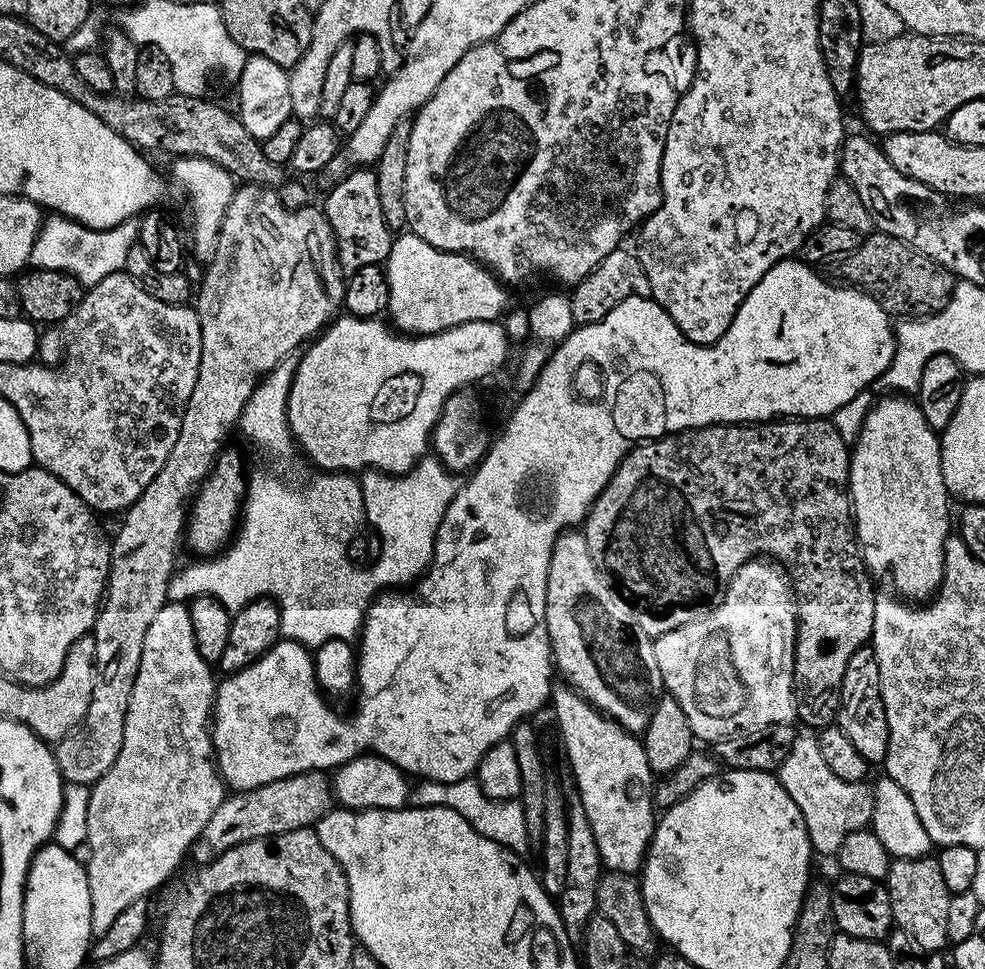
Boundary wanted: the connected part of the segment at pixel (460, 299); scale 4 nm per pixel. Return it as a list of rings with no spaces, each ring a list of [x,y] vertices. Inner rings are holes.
[[[410,230],[400,235],[393,239],[386,271],[390,282],[387,315],[401,333],[429,336],[471,320],[500,318],[508,300],[505,285],[479,260],[459,252],[441,252]]]

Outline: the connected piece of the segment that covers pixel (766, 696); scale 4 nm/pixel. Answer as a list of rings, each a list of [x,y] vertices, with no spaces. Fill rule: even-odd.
[[[757,558],[743,564],[724,591],[722,602],[694,622],[655,637],[654,658],[662,674],[664,692],[682,706],[697,741],[715,742],[733,736],[752,720],[753,729],[792,724],[797,719],[794,666],[796,665],[796,598],[785,571],[775,562]]]

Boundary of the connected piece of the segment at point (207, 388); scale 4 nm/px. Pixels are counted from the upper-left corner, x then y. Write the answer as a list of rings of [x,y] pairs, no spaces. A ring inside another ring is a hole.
[[[241,183],[233,191],[230,204],[226,206],[226,212],[222,218],[220,237],[207,264],[208,273],[201,278],[200,284],[198,280],[198,295],[194,300],[194,307],[202,326],[202,362],[198,366],[198,382],[194,382],[194,394],[190,394],[190,402],[186,406],[186,414],[182,418],[182,430],[178,430],[178,442],[174,442],[174,450],[170,450],[170,458],[166,458],[166,466],[162,466],[162,470],[158,470],[154,482],[150,482],[150,486],[146,486],[146,490],[142,490],[142,494],[137,498],[136,502],[130,505],[123,513],[122,519],[124,519],[124,525],[117,530],[116,536],[114,532],[114,539],[112,540],[112,565],[108,571],[108,587],[100,605],[100,613],[96,615],[96,626],[90,633],[96,639],[96,681],[94,682],[94,690],[90,698],[90,706],[86,710],[86,718],[80,724],[80,727],[71,736],[67,736],[65,740],[59,741],[54,748],[56,761],[60,767],[60,774],[69,784],[82,784],[85,786],[95,784],[98,778],[102,778],[102,774],[106,774],[106,770],[110,770],[110,766],[114,766],[114,758],[118,758],[118,750],[122,750],[122,726],[126,726],[126,706],[130,702],[130,690],[134,690],[134,678],[138,674],[138,662],[142,662],[142,642],[146,642],[146,630],[150,630],[150,622],[154,622],[158,610],[162,610],[162,606],[169,603],[166,586],[178,564],[178,561],[176,561],[176,547],[182,544],[186,536],[186,505],[193,499],[198,485],[208,475],[212,465],[216,463],[216,458],[222,451],[220,443],[227,438],[228,431],[231,428],[233,431],[234,425],[239,421],[240,415],[244,413],[244,407],[248,405],[250,394],[256,389],[257,384],[268,373],[273,372],[281,362],[289,359],[296,347],[299,349],[305,341],[319,333],[341,311],[344,303],[344,282],[346,276],[345,273],[339,272],[342,265],[336,254],[336,239],[332,237],[332,227],[328,217],[316,206],[306,208],[287,208],[282,206],[282,202],[274,188],[258,184]]]

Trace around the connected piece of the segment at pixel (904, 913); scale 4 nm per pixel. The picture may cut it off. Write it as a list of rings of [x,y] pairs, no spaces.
[[[931,855],[918,858],[893,859],[888,865],[888,893],[892,923],[899,931],[911,934],[926,950],[944,952],[950,941],[946,934],[950,911],[950,898],[946,882],[942,878],[939,859]]]

